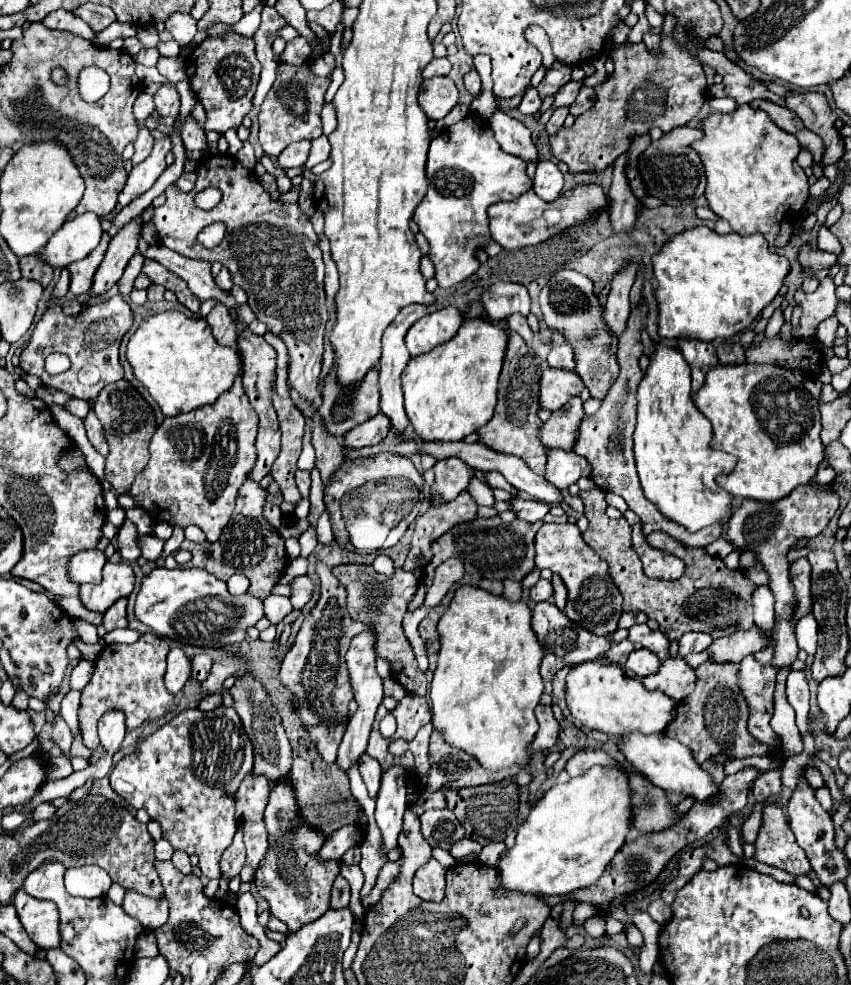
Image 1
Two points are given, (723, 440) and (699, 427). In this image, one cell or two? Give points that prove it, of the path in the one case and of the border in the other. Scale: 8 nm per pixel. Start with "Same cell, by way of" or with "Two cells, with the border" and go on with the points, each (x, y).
Two cells, with the border (693, 394), (696, 407), (710, 420), (713, 429), (712, 447), (732, 454), (737, 459), (736, 466), (731, 473), (721, 474), (716, 479)

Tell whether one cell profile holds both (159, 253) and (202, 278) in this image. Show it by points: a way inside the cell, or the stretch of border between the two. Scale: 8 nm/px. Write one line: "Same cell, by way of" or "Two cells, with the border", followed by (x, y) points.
Same cell, by way of (180, 271)

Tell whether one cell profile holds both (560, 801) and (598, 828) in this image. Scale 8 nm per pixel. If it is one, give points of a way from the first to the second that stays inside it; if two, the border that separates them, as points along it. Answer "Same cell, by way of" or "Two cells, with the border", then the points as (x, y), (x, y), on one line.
Same cell, by way of (577, 822)

